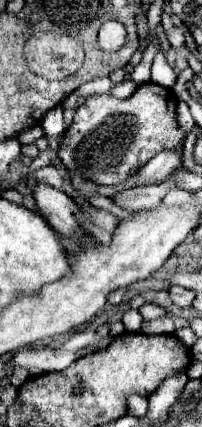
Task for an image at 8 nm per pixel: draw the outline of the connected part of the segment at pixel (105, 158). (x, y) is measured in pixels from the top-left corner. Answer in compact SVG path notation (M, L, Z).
M154 82L138 86L126 100L118 100L112 94L90 96L76 110L74 122L64 132L58 156L72 176L90 180L96 186L120 184L158 152L180 148L186 134L176 122L176 104L172 90Z

